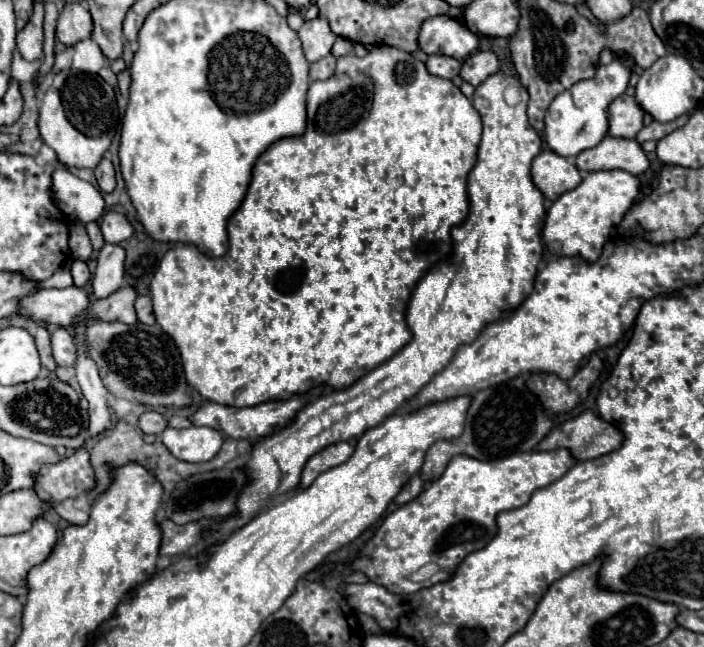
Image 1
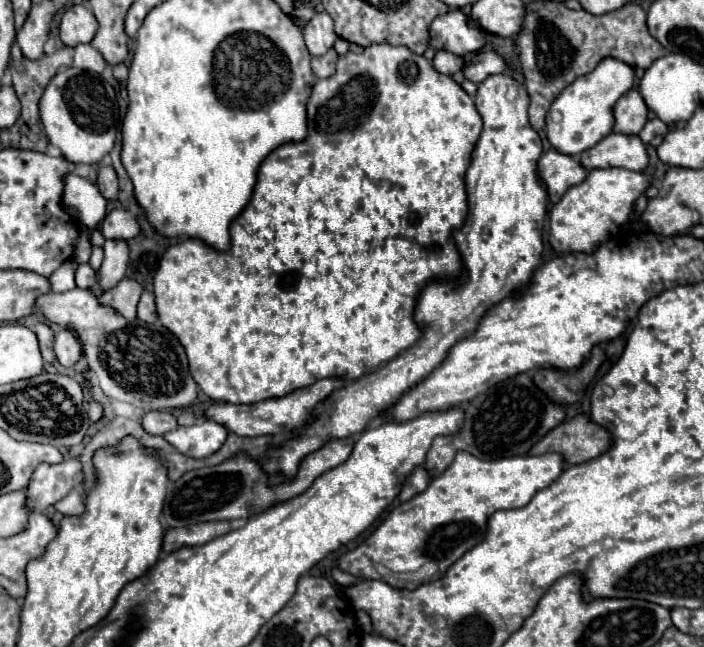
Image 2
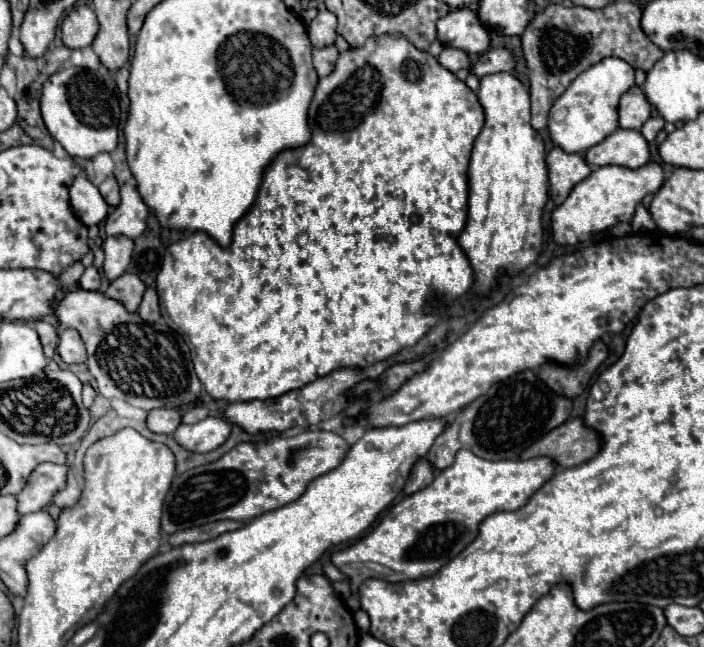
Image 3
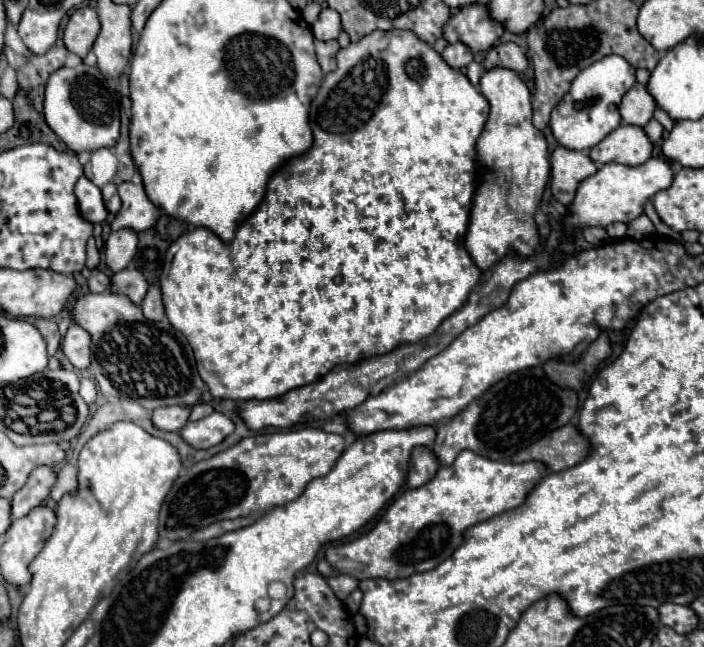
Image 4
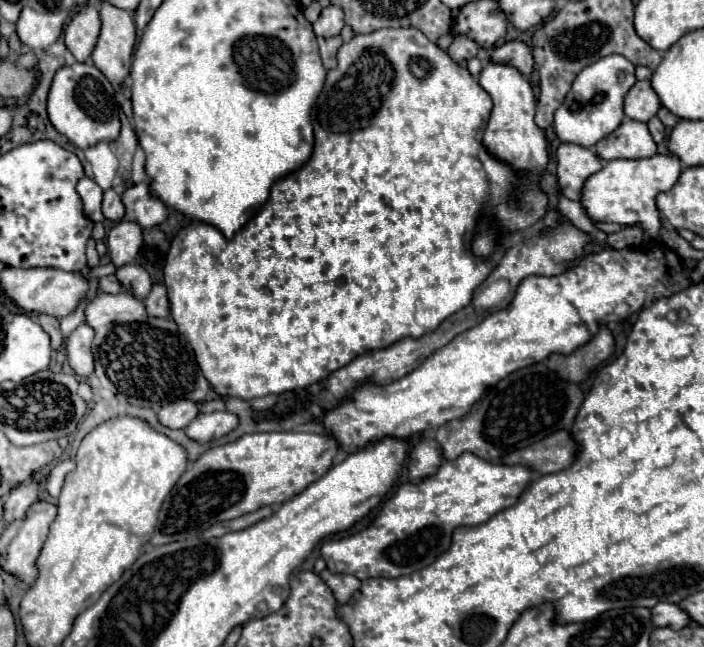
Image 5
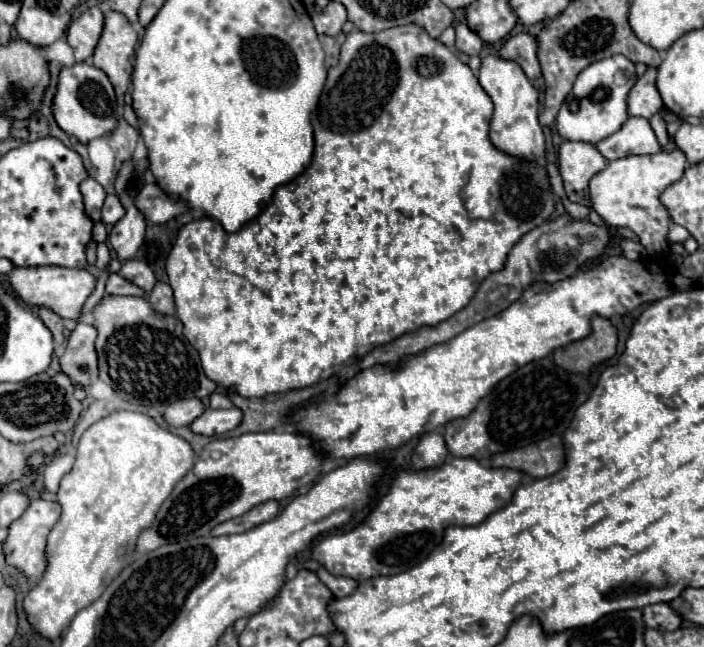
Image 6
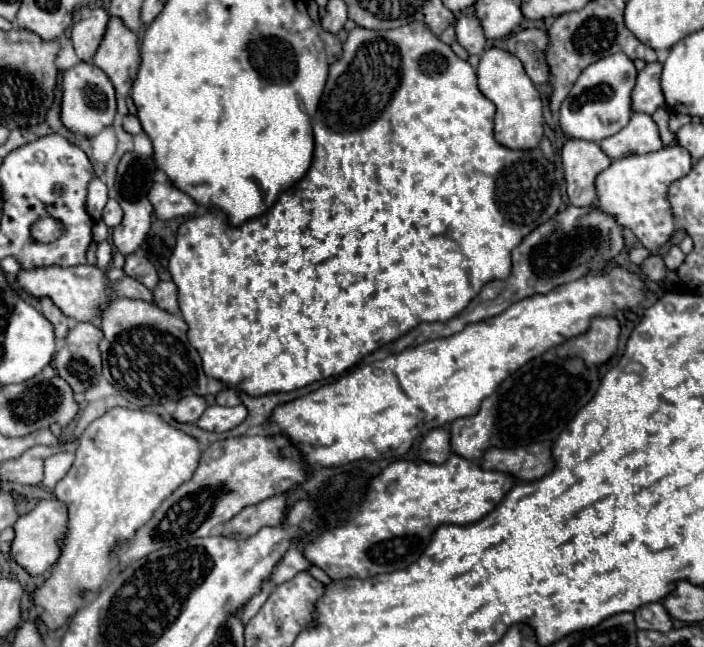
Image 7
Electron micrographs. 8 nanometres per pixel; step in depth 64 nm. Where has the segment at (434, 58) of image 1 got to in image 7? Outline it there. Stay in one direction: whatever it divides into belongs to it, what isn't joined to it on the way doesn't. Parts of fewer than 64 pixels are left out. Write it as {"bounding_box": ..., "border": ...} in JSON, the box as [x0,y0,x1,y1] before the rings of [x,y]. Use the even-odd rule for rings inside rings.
{"bounding_box":[456,14,486,54],"border":[[[462,14],[456,24],[456,40],[470,52],[470,54],[482,54],[484,46],[486,46],[486,36],[482,30],[480,20],[476,18],[476,14]]]}

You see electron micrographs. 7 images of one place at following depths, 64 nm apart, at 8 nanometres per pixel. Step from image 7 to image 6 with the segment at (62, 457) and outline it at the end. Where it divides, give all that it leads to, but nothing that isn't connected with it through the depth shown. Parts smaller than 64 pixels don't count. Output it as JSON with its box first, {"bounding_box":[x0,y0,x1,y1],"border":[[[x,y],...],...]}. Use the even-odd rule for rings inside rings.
{"bounding_box":[44,452,74,492],"border":[[[58,452],[56,456],[52,456],[44,468],[44,488],[48,492],[56,492],[62,476],[72,470],[72,464],[74,464],[74,454],[70,452],[64,454]]]}

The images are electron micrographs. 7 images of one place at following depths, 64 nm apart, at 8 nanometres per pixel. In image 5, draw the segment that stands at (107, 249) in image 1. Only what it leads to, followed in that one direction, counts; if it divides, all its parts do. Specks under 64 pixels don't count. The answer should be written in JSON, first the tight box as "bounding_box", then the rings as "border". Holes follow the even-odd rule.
{"bounding_box":[106,220,142,268],"border":[[[132,220],[116,222],[116,226],[108,232],[106,246],[112,262],[118,268],[130,264],[142,246],[142,226]]]}

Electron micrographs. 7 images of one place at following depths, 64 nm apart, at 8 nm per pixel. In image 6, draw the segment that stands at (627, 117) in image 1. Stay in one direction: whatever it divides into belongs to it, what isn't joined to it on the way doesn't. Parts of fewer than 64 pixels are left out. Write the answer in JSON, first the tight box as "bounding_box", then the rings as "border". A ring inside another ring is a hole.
{"bounding_box":[628,68,664,118],"border":[[[648,68],[642,76],[638,76],[634,88],[628,96],[628,114],[652,118],[664,106],[662,96],[656,88],[656,68]]]}

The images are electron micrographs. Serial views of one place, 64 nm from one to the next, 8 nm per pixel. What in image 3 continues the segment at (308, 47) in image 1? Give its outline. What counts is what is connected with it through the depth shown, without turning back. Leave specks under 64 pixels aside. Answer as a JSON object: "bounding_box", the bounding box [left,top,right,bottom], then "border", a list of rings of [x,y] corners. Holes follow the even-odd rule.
{"bounding_box":[308,10,336,46],"border":[[[320,10],[318,16],[308,24],[308,36],[312,46],[330,46],[336,40],[336,14],[328,10]]]}

